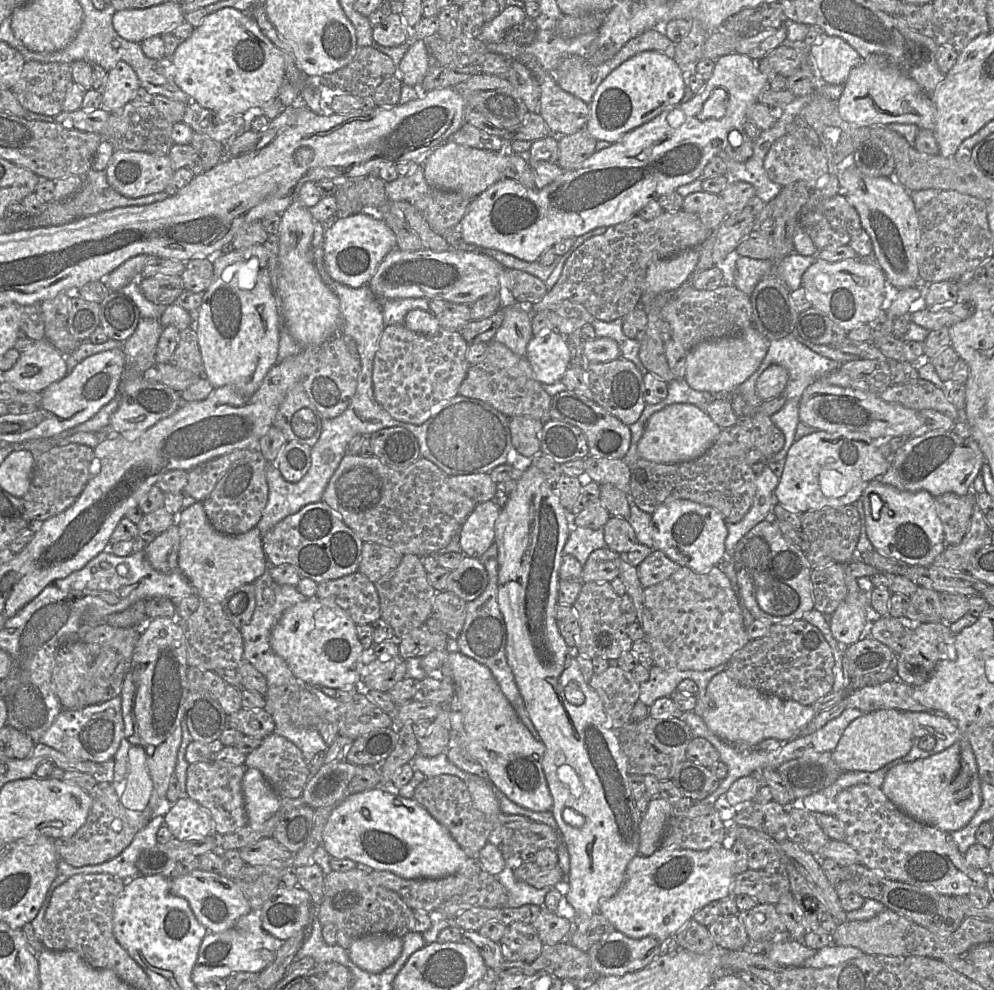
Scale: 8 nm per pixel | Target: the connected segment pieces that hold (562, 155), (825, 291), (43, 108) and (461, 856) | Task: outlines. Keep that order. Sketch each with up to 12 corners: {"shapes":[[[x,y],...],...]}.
{"shapes":[[[584,128],[558,141],[557,164],[573,169],[596,152]],[[816,258],[802,276],[812,307],[846,332],[875,319],[875,259]],[[28,61],[11,92],[27,111],[54,117],[71,64]],[[377,787],[343,799],[322,845],[404,879],[469,858],[424,807]]]}

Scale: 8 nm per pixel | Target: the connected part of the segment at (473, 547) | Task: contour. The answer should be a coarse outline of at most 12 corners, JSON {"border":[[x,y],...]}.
{"border":[[476,504],[459,530],[461,553],[490,547],[501,509]]}

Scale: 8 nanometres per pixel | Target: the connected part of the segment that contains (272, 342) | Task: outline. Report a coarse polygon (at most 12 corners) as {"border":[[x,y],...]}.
{"border":[[268,253],[214,258],[191,313],[214,388],[250,398],[278,362]]}

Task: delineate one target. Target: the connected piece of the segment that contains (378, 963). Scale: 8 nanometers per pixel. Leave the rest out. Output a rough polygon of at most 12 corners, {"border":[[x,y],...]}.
{"border":[[366,935],[347,951],[356,966],[380,973],[397,960],[400,937]]}

